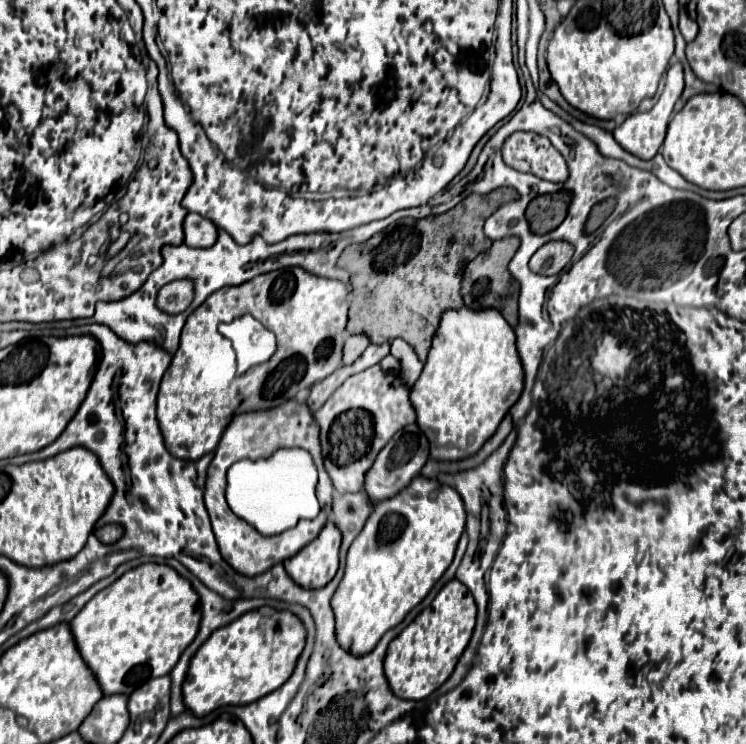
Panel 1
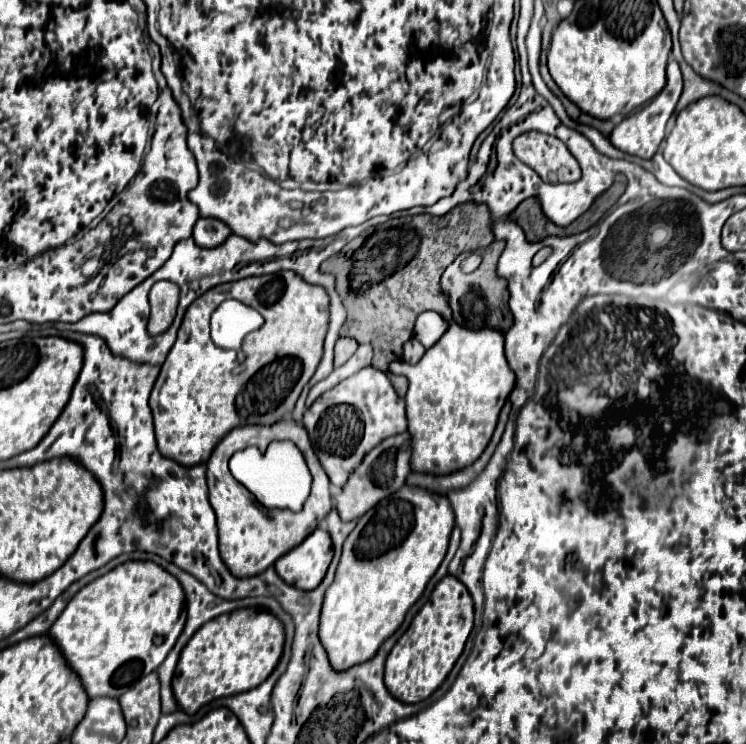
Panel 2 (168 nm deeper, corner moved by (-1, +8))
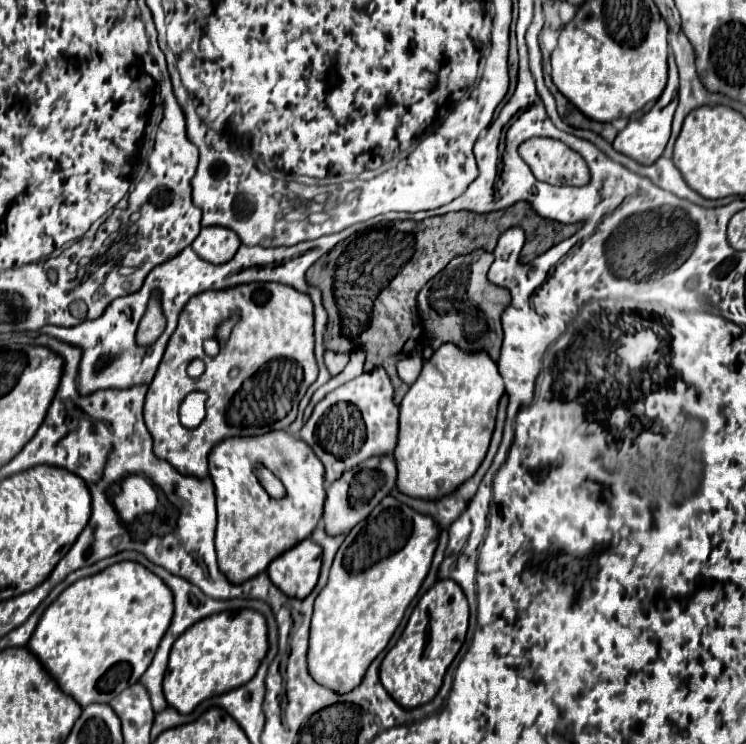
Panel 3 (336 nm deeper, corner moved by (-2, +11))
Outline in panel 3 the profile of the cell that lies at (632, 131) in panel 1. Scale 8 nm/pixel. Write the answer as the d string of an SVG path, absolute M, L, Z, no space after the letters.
M668 57L668 85L662 91L662 95L658 97L658 101L654 103L654 107L650 111L646 111L642 117L638 119L630 119L628 125L616 135L614 139L614 149L618 149L620 153L626 153L628 157L634 157L634 161L642 163L642 165L650 165L658 159L658 155L662 155L668 139L670 139L670 123L672 123L672 115L676 111L678 105L678 67L674 63L674 57Z

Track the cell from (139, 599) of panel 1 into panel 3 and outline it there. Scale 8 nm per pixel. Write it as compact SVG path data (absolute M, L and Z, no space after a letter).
M122 561L106 567L98 575L72 583L44 611L40 623L28 643L30 651L56 677L60 689L74 697L82 707L90 703L110 703L122 689L132 685L148 669L162 637L166 635L174 615L174 595L158 575L134 561Z

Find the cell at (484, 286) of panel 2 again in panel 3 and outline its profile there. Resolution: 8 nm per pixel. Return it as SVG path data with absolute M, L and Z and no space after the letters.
M478 249L468 255L454 257L446 269L432 277L418 293L418 309L424 319L428 343L438 349L442 343L454 343L464 351L486 349L496 361L502 345L502 313L510 305L510 291L488 281L488 269L494 253Z

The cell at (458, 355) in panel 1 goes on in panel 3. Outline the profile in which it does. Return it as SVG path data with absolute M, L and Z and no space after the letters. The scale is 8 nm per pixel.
M454 343L440 345L400 403L400 431L394 449L398 489L410 497L442 497L470 479L486 457L504 381L486 351L466 353Z

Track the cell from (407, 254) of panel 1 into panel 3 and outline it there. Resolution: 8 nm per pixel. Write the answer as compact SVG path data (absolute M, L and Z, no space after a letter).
M520 201L512 207L492 213L456 211L442 217L428 217L424 221L390 221L388 225L370 227L362 233L350 235L346 241L340 241L306 273L306 279L322 289L324 307L330 317L324 333L326 349L352 351L356 347L362 347L366 351L366 369L384 367L396 391L394 401L400 403L408 391L408 385L398 377L396 363L418 347L424 333L416 309L418 291L436 273L440 273L450 259L472 253L480 247L486 251L494 251L500 233L516 225L532 231L536 227L536 257L572 235L568 225L546 221L534 213L530 203Z

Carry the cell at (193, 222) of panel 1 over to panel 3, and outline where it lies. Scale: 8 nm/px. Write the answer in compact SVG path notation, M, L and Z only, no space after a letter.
M204 227L200 235L194 239L192 249L206 261L210 263L226 263L234 257L234 253L240 247L240 239L236 237L234 231L226 227Z

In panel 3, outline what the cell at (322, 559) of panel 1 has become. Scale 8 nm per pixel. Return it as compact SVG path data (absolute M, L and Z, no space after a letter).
M312 539L300 541L294 549L282 553L268 567L270 581L282 589L288 597L304 599L318 583L322 565L322 547L314 545Z

